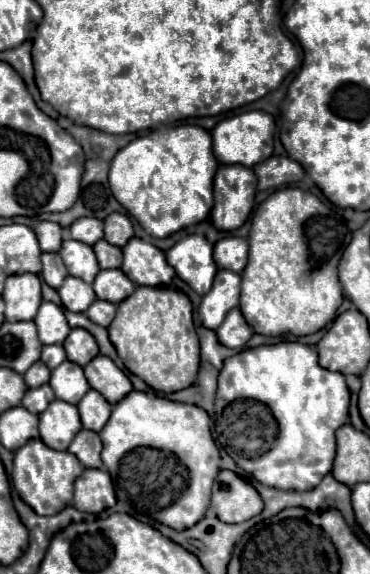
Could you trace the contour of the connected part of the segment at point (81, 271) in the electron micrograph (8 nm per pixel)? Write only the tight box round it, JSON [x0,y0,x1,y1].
[59,240,101,284]

